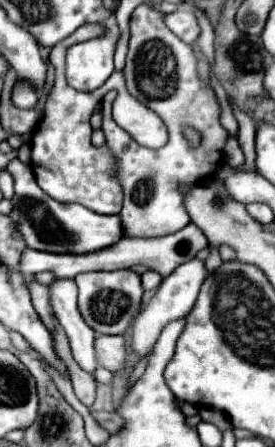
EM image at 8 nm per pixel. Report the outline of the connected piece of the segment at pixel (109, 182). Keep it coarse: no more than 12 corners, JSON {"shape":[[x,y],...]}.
{"shape":[[124,74],[94,92],[64,76],[56,82],[32,132],[36,182],[54,200],[102,214],[122,210],[116,160],[96,148],[90,116]]}

